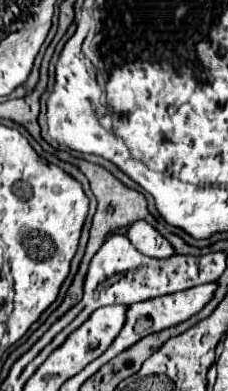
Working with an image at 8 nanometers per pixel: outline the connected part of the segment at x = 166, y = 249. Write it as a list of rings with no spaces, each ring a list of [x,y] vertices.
[[[143,220],[129,226],[127,238],[133,242],[133,246],[141,254],[145,254],[149,258],[169,258],[175,254],[173,246],[153,226],[149,226]]]

